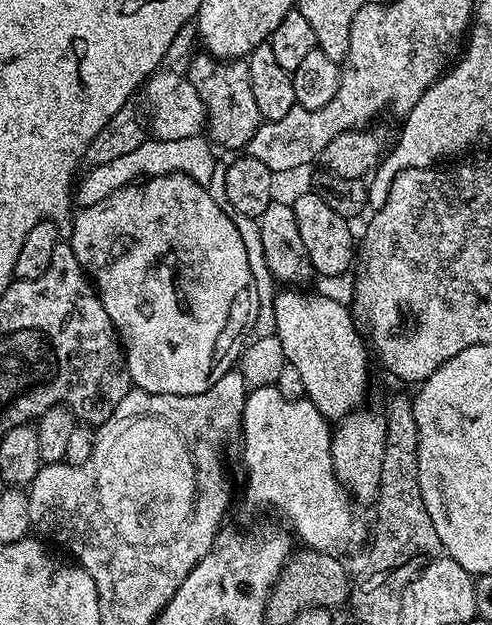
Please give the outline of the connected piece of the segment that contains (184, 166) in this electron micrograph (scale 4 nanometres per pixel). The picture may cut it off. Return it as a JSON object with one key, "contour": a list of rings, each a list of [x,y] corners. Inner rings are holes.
{"contour":[[[202,137],[180,141],[147,138],[146,142],[139,143],[132,153],[115,159],[107,158],[106,163],[98,163],[86,176],[83,174],[76,183],[77,206],[83,208],[96,205],[96,201],[104,201],[104,197],[112,197],[116,189],[127,187],[143,177],[155,175],[187,175],[192,181],[205,185],[211,180],[212,169],[216,166],[213,150],[215,151],[215,148]]]}

